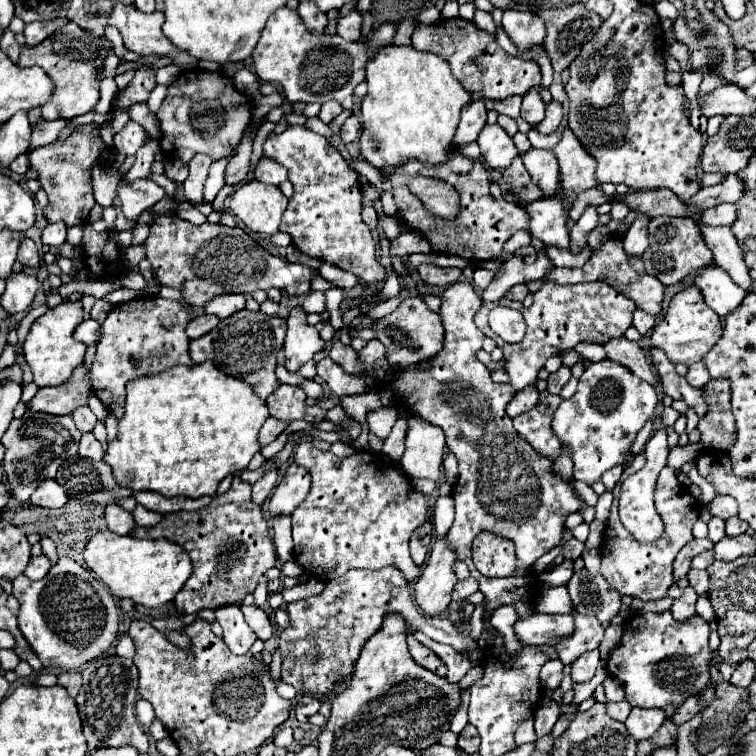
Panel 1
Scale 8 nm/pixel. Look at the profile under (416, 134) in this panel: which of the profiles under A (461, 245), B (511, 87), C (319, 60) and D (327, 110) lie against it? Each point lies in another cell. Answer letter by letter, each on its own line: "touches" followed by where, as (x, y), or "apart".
A: touches (431, 163)
B: touches (448, 65)
C: touches (366, 66)
D: apart

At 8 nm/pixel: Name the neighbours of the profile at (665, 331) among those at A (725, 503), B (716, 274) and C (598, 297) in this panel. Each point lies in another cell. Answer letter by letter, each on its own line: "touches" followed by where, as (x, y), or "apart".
A: apart
B: touches (705, 302)
C: apart

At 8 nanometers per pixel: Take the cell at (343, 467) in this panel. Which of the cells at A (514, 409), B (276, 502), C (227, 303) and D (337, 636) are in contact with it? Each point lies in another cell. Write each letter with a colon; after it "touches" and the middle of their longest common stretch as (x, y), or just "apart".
A: apart
B: touches (309, 487)
C: apart
D: touches (374, 569)

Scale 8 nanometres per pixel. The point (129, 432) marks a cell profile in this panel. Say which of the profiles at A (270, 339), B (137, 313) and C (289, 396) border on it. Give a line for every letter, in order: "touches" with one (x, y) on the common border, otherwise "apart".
A: touches (233, 376)
B: touches (144, 376)
C: touches (267, 408)

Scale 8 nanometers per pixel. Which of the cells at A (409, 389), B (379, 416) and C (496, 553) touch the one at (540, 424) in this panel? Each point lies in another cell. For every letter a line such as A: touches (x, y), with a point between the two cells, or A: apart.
A: touches (529, 442)
B: apart
C: apart

